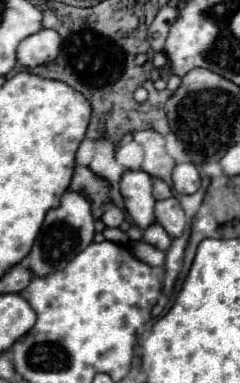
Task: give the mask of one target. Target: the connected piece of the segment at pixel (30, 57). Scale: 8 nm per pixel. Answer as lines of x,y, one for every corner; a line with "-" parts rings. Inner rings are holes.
42,29
18,45
18,63
24,67
36,67
50,63
60,53
60,35
54,29

